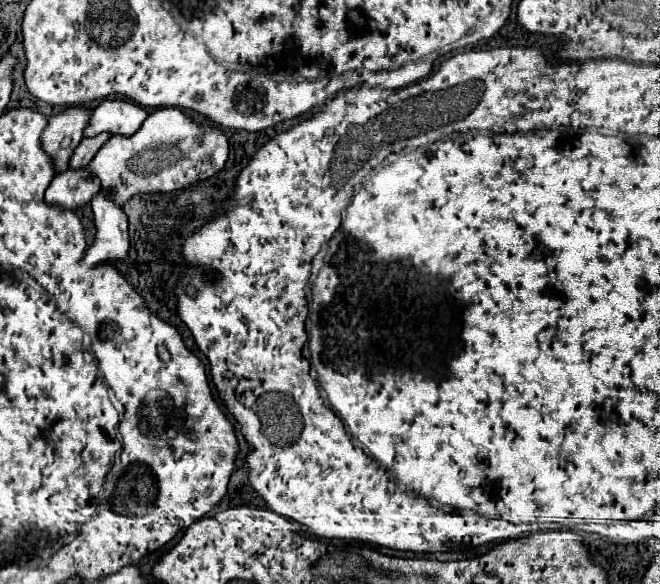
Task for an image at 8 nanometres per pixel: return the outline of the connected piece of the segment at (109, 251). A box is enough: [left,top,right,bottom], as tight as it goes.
[84,189,130,265]

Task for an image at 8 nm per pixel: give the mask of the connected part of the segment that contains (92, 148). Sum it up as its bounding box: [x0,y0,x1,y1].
[70,133,110,167]

